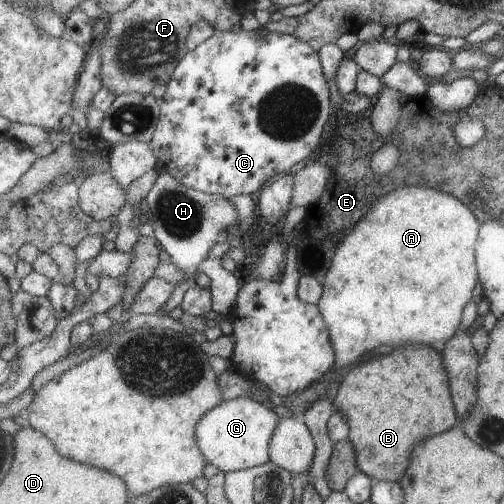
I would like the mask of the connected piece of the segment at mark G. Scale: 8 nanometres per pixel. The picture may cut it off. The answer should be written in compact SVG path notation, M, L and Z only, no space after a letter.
M253 395L226 399L199 421L196 427L198 445L208 462L226 473L264 465L270 461L270 442L279 421L270 403Z

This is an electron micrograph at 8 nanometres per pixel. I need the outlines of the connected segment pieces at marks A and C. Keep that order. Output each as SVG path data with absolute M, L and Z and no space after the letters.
M405 186L399 188L395 192L391 192L389 196L381 198L374 202L371 210L358 225L340 242L337 252L335 253L332 267L327 273L324 282L324 293L321 300L318 302L319 308L324 316L327 326L330 328L330 335L334 347L336 348L336 366L345 366L355 362L363 352L373 350L377 346L387 346L387 344L401 344L401 342L421 343L424 345L436 346L437 344L446 344L449 342L459 330L461 326L461 316L465 306L469 304L473 298L473 290L480 282L480 274L477 260L477 244L479 241L479 233L483 223L478 219L478 216L471 210L469 206L465 206L461 200L437 192L433 188L415 188L415 186Z
M261 26L252 31L216 31L200 45L190 50L174 70L169 84L166 85L167 91L162 99L162 111L160 121L155 131L153 140L149 146L158 158L156 166L157 172L175 175L185 186L200 190L204 193L217 195L230 199L237 195L257 196L267 184L273 180L295 171L303 161L313 152L317 151L321 138L323 138L323 128L329 122L331 116L331 89L329 79L324 73L321 54L311 46L293 35L284 35L278 32L267 30Z

